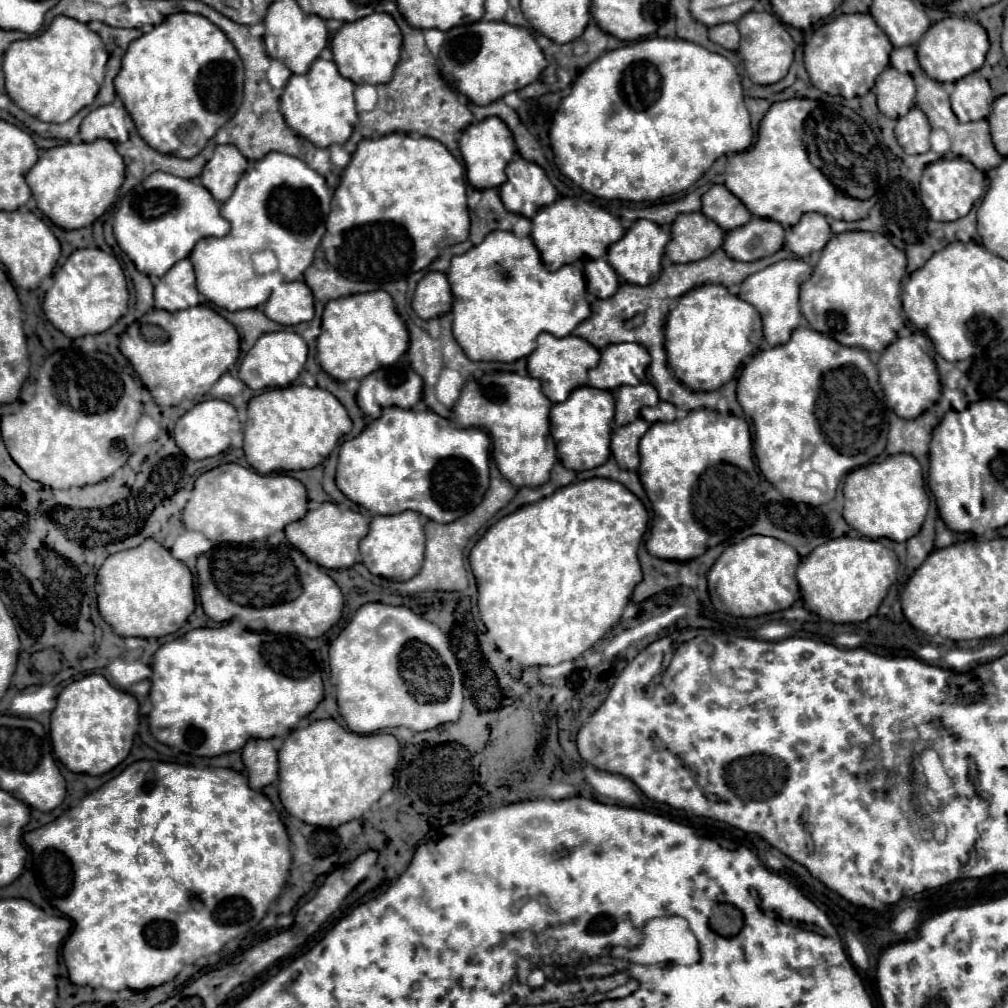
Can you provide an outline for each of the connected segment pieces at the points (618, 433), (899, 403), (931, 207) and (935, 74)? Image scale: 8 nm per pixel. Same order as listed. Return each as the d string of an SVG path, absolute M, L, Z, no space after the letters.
M637 418L631 424L615 428L613 440L611 440L611 452L623 470L635 472L639 468L639 440L647 432L649 424L643 418Z
M899 338L893 344L889 344L881 354L877 368L879 368L879 382L883 384L887 406L905 420L917 418L919 414L929 410L941 394L939 372L933 358L927 352L923 352L921 346L911 338Z
M963 158L937 160L929 164L921 176L921 202L929 210L929 216L933 216L933 220L937 222L963 218L973 208L975 200L981 198L983 192L985 192L985 174Z
M949 16L935 24L925 34L925 42L917 44L917 60L927 76L937 82L955 82L975 70L979 70L985 62L985 54L989 50L985 28L969 18Z

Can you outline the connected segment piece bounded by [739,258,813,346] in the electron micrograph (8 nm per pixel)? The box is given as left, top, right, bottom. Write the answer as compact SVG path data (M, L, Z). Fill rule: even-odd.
M799 258L793 260L781 260L775 262L751 276L747 276L741 284L739 298L747 300L757 308L763 320L763 334L765 340L771 346L785 344L791 338L791 332L799 326L801 320L801 310L799 310L799 286L811 278L811 266Z

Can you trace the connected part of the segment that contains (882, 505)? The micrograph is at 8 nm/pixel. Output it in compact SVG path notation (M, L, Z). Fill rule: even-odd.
M899 454L887 456L883 462L873 462L863 468L855 468L847 474L843 484L845 506L843 518L865 538L889 538L905 542L919 534L929 508L929 496L925 490L923 470L913 456Z

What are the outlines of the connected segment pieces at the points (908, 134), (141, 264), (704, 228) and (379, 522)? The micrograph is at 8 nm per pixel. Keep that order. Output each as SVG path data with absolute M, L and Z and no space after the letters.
M913 106L911 112L907 112L907 116L899 118L897 126L895 126L897 142L907 154L927 152L931 148L929 132L931 132L931 128L929 128L927 116L917 106Z
M153 172L125 196L113 222L119 248L131 258L137 270L147 276L163 276L175 262L187 258L201 238L223 238L227 232L229 224L219 214L219 202L211 192L195 180L185 180L167 172Z
M691 212L691 214L679 214L671 226L671 240L665 248L665 256L675 262L675 264L685 264L685 262L695 262L703 260L709 254L713 254L721 244L723 244L725 232L707 216L701 212Z
M405 510L391 516L373 516L369 524L369 532L359 542L359 554L365 568L381 578L389 578L395 582L411 580L423 564L425 552L425 532L423 532L423 518L413 512Z

